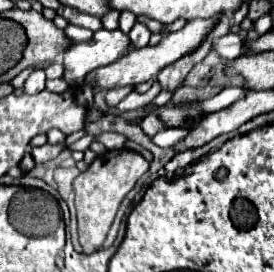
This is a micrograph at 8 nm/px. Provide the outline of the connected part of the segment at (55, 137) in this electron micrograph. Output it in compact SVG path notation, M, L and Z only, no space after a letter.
M52 128L50 132L48 132L48 142L50 144L64 144L64 146L68 146L68 144L72 144L72 142L76 142L78 138L82 138L84 134L80 134L80 132L74 132L74 134L64 134L64 132L60 132L60 130L56 130L56 128Z

